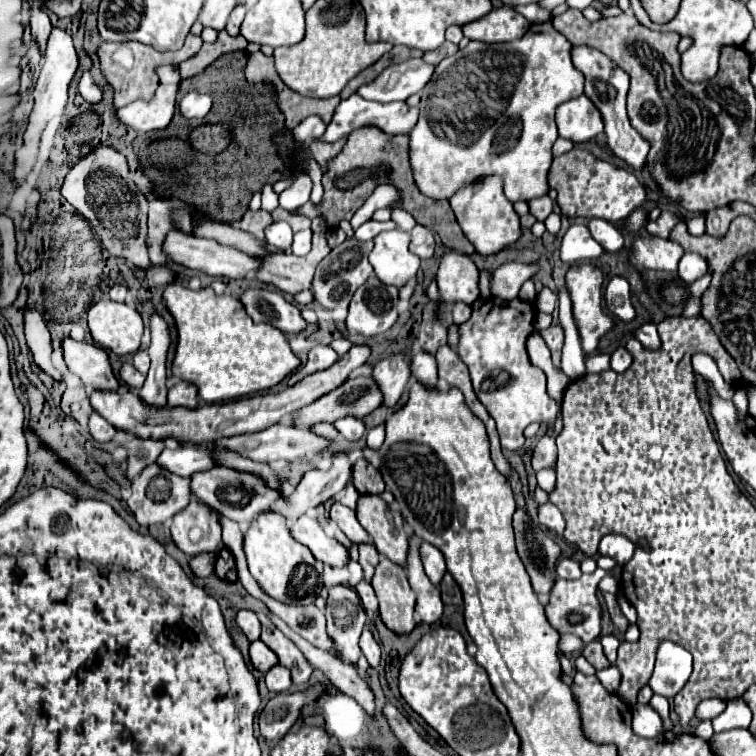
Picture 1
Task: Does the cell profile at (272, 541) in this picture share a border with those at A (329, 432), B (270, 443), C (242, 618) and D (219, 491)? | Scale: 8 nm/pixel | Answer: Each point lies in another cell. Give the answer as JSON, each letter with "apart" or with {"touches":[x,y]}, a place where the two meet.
{"A":"apart","B":"apart","C":"apart","D":{"touches":[256,516]}}

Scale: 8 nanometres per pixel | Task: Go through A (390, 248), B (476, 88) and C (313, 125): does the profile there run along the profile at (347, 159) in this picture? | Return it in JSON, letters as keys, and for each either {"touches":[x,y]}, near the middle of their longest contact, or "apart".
{"A":"apart","B":{"touches":[409,149]},"C":"apart"}

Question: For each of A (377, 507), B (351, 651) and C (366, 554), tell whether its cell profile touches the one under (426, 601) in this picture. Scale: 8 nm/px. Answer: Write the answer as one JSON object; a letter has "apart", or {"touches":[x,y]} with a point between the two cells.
{"A":{"touches":[407,553]},"B":"apart","C":"apart"}

